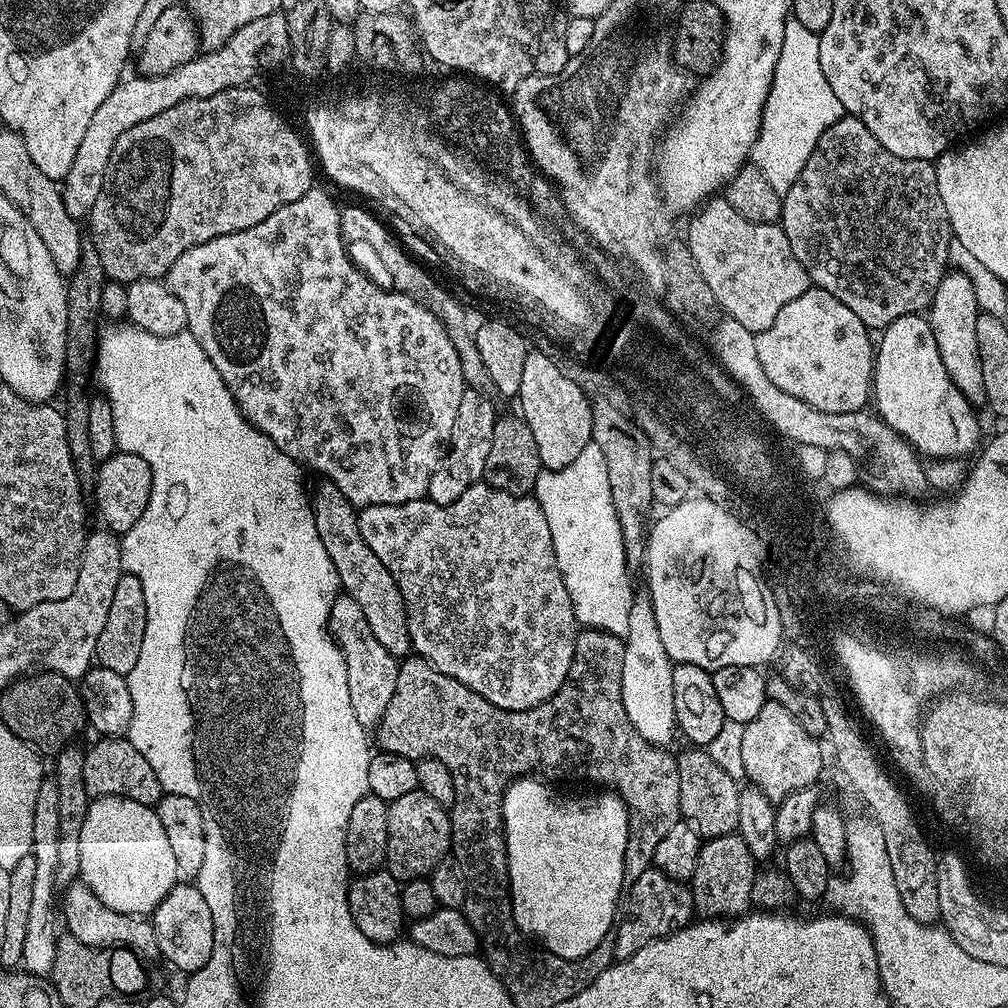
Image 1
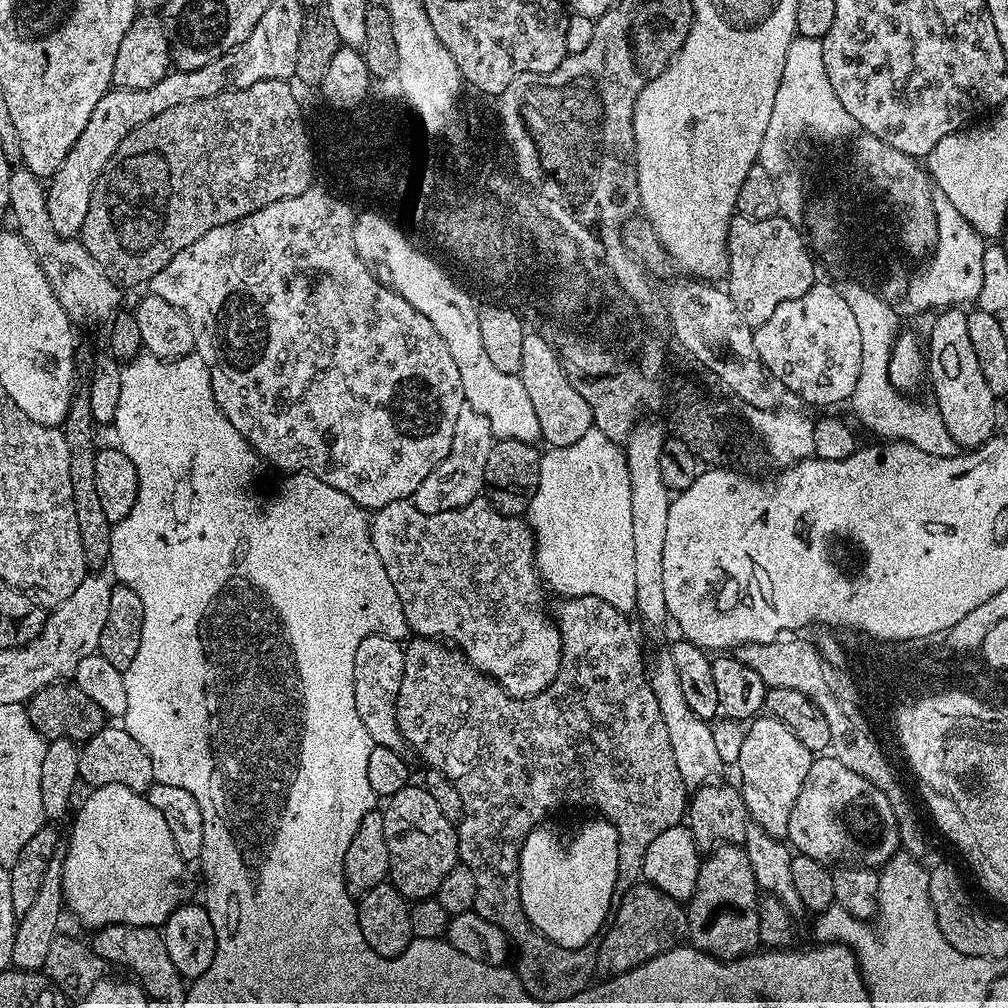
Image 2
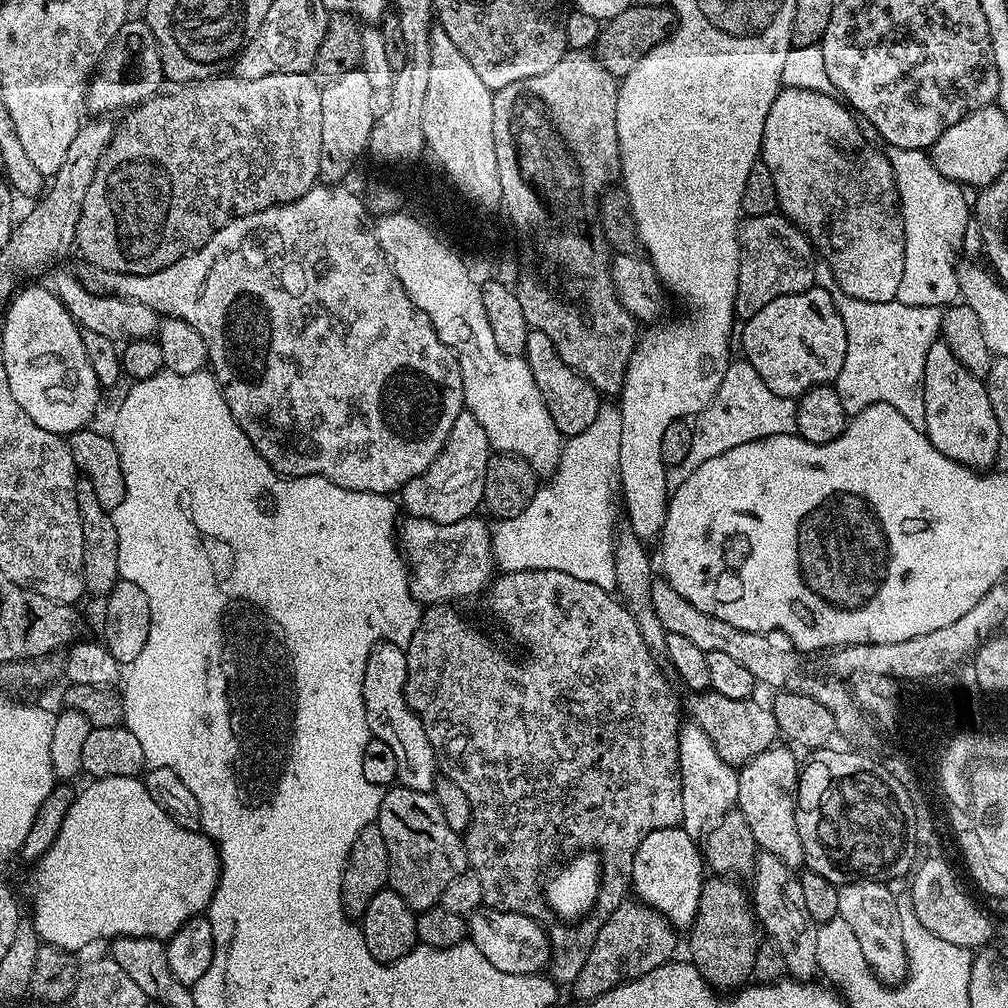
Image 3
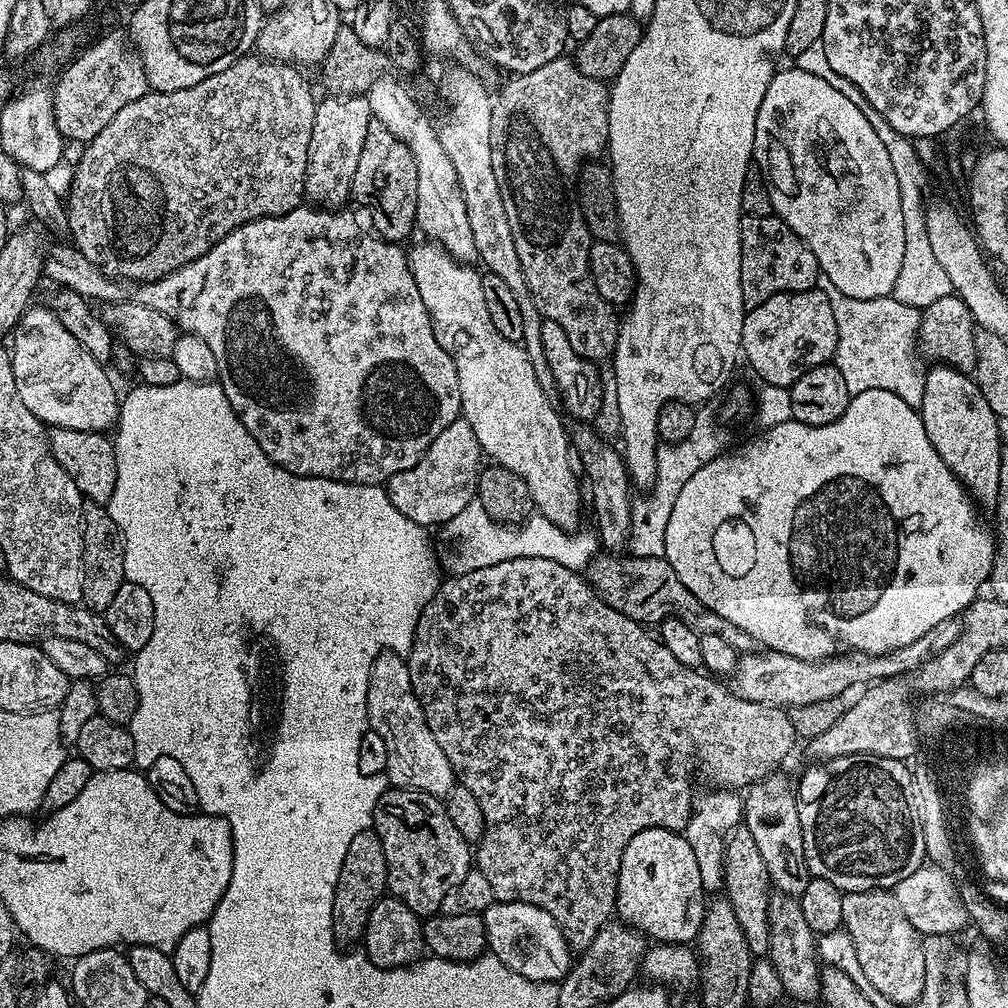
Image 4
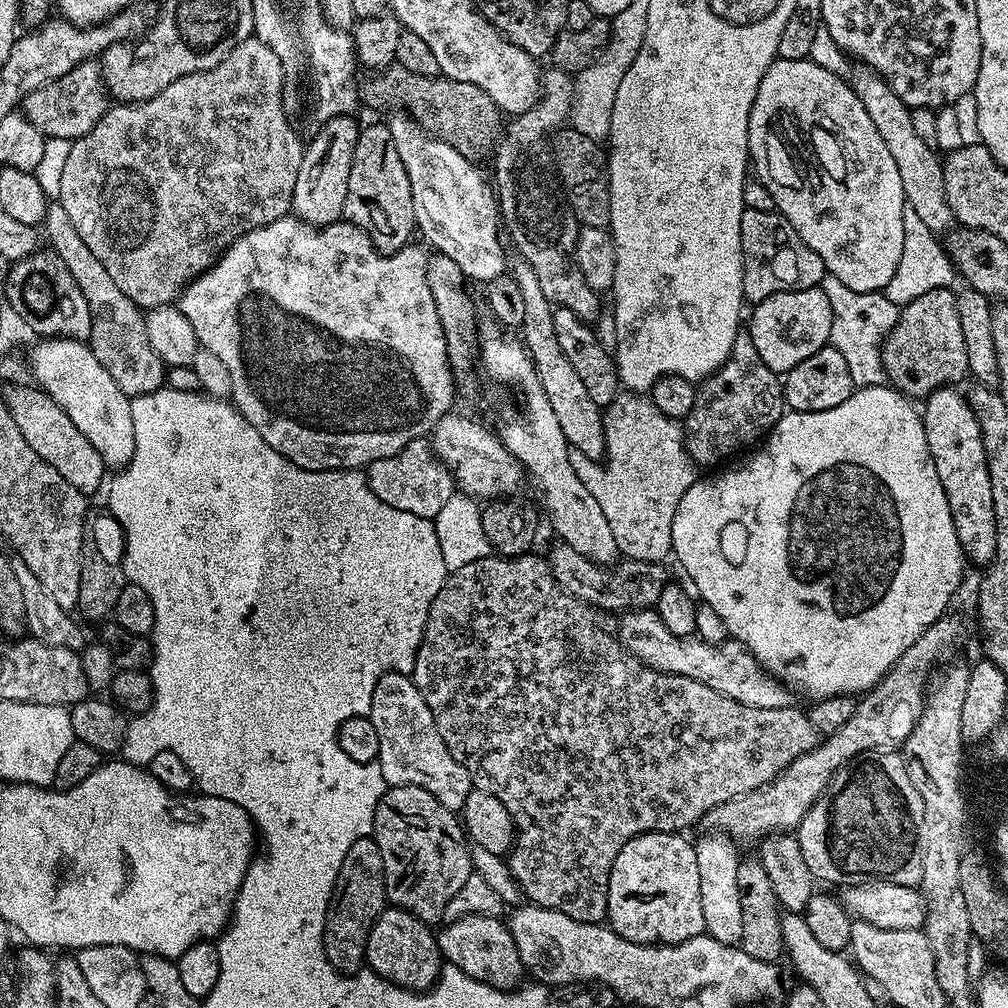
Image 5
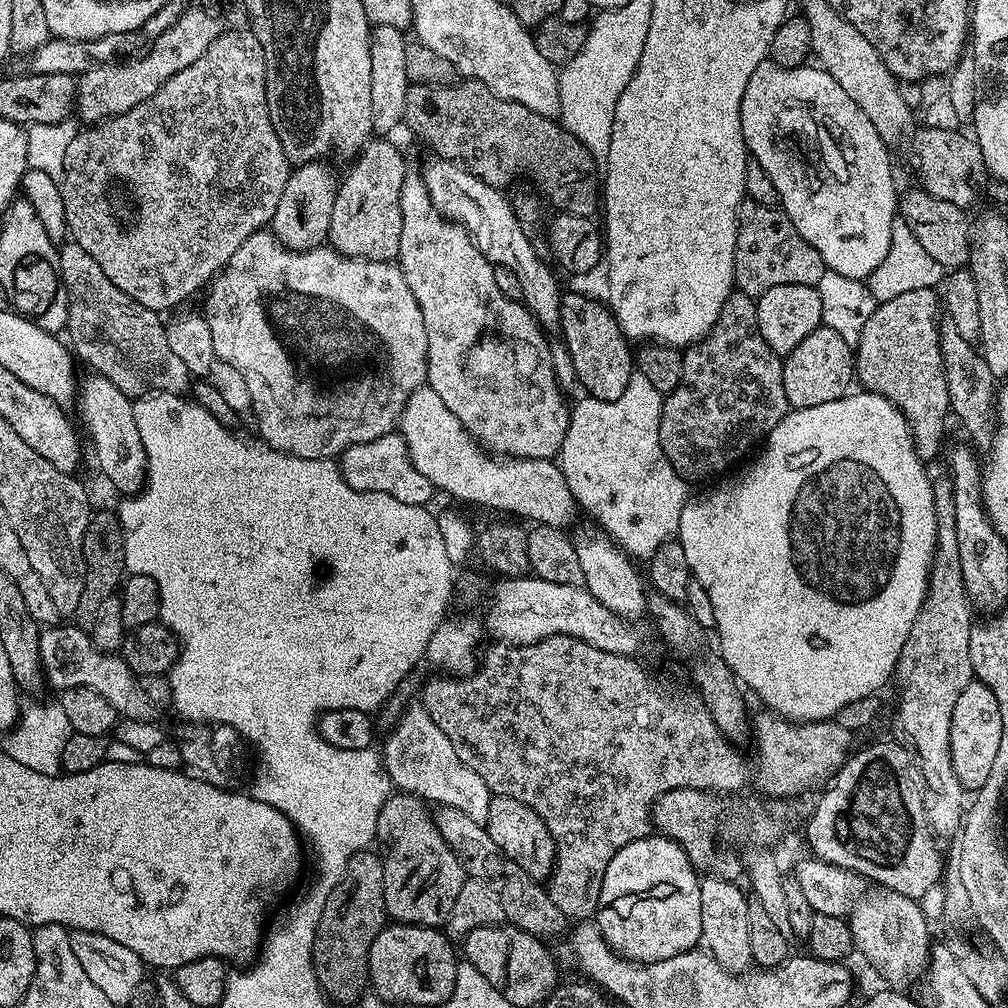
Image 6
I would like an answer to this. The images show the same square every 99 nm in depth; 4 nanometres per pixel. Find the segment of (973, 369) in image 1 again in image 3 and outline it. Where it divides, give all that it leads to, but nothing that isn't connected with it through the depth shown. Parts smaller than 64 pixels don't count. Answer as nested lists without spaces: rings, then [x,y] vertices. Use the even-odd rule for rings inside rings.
[[[943,338],[936,339],[926,354],[925,362],[925,420],[922,430],[928,435],[928,441],[933,444],[946,458],[958,462],[967,468],[988,470],[993,467],[996,455],[1000,452],[1000,427],[998,418],[994,418],[994,410],[990,410],[990,398],[985,381],[981,377],[970,374],[958,358],[954,358],[954,350]]]

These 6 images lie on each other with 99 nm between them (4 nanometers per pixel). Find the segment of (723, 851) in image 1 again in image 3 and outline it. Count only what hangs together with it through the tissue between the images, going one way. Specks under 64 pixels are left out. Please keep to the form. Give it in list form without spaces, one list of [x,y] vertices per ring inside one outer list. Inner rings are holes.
[[[708,878],[698,898],[698,914],[688,936],[690,962],[702,974],[706,983],[716,990],[739,990],[752,980],[754,958],[761,941],[756,940],[758,921],[745,885],[732,878]]]

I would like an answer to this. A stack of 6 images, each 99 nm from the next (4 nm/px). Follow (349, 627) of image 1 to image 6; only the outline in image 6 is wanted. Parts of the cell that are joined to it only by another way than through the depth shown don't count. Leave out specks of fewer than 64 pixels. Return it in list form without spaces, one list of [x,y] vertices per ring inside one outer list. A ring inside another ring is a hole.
[[[423,706],[408,708],[400,716],[400,721],[392,728],[392,733],[384,740],[382,747],[384,768],[388,772],[393,785],[401,793],[419,796],[421,800],[431,801],[432,788],[436,788],[439,803],[448,808],[462,810],[470,818],[481,822],[487,821],[488,804],[493,793],[488,791],[486,782],[458,758],[454,746],[450,746],[450,738],[438,730],[434,718]]]

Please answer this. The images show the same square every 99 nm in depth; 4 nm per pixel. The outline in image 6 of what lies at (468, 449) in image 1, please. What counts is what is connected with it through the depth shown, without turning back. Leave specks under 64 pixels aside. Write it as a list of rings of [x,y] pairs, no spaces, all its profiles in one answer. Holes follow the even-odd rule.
[[[399,431],[387,432],[382,438],[374,438],[370,442],[352,444],[338,457],[340,473],[344,481],[359,492],[381,492],[390,494],[390,498],[398,498],[398,502],[427,505],[428,499],[434,495],[432,484],[414,466],[408,453],[408,447]]]

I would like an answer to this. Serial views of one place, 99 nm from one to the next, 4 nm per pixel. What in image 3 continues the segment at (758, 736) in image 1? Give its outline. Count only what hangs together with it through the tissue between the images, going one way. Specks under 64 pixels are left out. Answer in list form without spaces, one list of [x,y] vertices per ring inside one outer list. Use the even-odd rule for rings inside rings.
[[[780,747],[767,748],[739,769],[736,808],[750,825],[760,852],[774,854],[774,858],[786,862],[788,868],[800,870],[805,867],[802,838],[798,838],[796,821],[796,782],[800,779],[801,765],[796,764],[797,753],[791,747]]]

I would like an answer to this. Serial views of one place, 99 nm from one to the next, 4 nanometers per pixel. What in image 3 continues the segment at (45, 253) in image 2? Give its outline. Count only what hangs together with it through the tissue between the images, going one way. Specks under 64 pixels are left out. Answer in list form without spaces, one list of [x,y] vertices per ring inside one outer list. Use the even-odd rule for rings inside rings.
[[[71,271],[54,273],[50,287],[62,302],[64,309],[76,319],[84,332],[102,334],[117,342],[152,338],[157,335],[158,314],[150,310],[150,306],[142,306],[142,302],[130,302],[117,296],[102,296],[92,292],[84,288]]]

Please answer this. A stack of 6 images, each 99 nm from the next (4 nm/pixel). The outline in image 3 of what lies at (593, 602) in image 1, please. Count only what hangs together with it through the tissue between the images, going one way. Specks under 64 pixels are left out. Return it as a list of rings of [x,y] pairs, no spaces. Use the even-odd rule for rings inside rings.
[[[610,400],[603,401],[598,410],[598,414],[594,416],[594,421],[590,422],[590,426],[586,426],[586,430],[582,430],[582,434],[578,434],[577,436],[570,436],[567,437],[563,441],[561,450],[560,450],[560,466],[556,469],[555,472],[552,473],[550,477],[550,482],[552,484],[548,484],[545,486],[537,487],[536,493],[534,494],[534,498],[530,502],[530,506],[526,506],[526,510],[522,510],[522,514],[518,514],[514,518],[510,518],[509,520],[496,520],[495,523],[491,525],[490,531],[492,533],[492,558],[495,562],[495,565],[502,569],[504,572],[517,572],[518,570],[524,570],[526,568],[545,568],[545,570],[560,570],[562,574],[570,574],[574,578],[582,578],[582,582],[590,582],[594,586],[598,586],[599,588],[606,588],[609,590],[615,589],[617,587],[616,585],[616,578],[615,578],[615,546],[616,546],[616,539],[618,537],[618,529],[616,530],[616,506],[618,510],[618,504],[616,501],[616,504],[614,501],[612,501],[612,491],[616,492],[618,488],[618,477],[620,475],[620,443],[622,442],[622,418],[621,418],[621,412],[619,410],[619,407]]]

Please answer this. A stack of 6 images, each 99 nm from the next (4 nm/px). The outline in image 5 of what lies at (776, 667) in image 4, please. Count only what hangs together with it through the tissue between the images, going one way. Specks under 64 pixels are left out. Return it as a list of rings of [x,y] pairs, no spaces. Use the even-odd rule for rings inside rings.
[[[629,610],[619,617],[614,627],[614,635],[620,645],[631,656],[637,656],[646,666],[659,672],[694,678],[726,698],[734,698],[742,706],[758,706],[762,710],[793,707],[793,689],[780,683],[754,658],[754,654],[744,644],[727,639],[723,644],[711,644],[699,638],[670,634],[658,618],[655,610]]]

